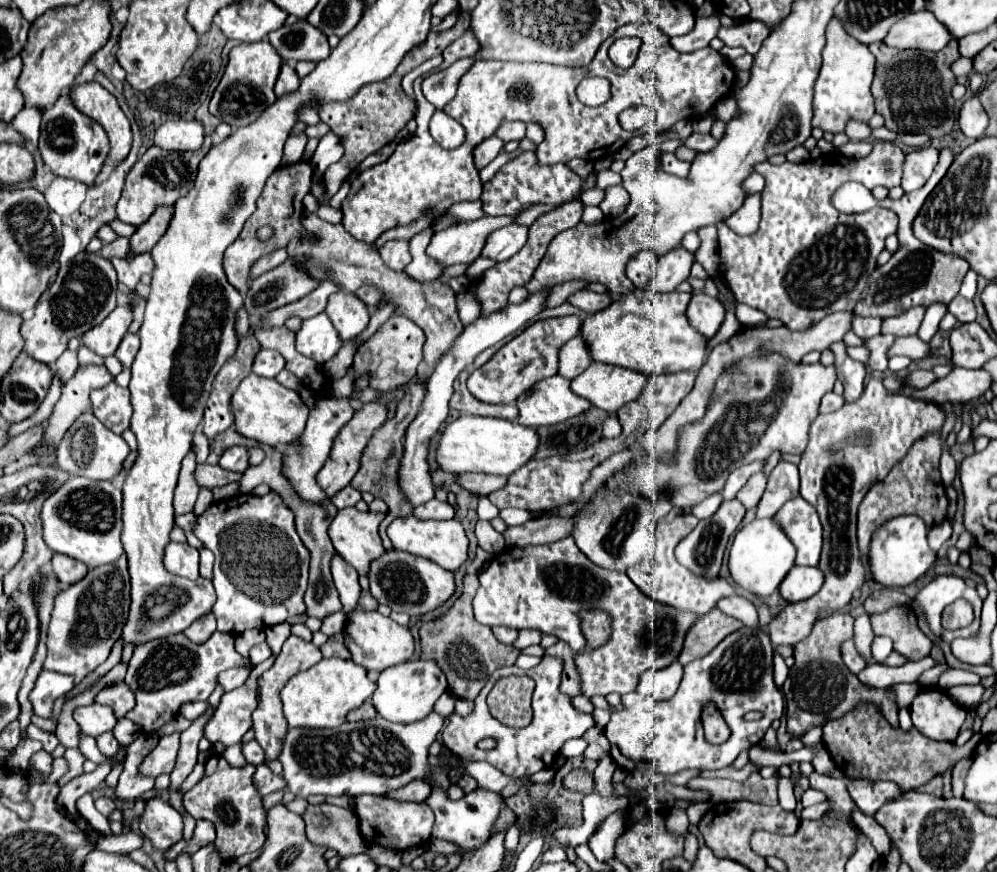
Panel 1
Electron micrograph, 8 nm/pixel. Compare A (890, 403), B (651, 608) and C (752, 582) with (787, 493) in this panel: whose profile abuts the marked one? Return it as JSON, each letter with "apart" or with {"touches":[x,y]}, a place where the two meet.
{"A":{"touches":[798,480]},"B":"apart","C":{"touches":[764,518]}}

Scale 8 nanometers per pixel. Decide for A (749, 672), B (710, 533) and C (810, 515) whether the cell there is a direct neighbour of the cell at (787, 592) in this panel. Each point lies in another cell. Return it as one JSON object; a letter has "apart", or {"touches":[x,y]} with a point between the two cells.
{"A":"apart","B":"apart","C":{"touches":[806,565]}}

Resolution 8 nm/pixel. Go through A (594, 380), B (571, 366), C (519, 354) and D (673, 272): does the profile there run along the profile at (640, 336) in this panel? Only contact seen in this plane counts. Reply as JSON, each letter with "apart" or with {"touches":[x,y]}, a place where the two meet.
{"A":{"touches":[620,366]},"B":{"touches":[587,347]},"C":{"touches":[580,326]},"D":{"touches":[660,292]}}

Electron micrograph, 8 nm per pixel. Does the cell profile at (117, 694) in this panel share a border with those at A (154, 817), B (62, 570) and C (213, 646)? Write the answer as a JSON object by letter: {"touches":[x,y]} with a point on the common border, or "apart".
{"A":"apart","B":"apart","C":{"touches":[134,697]}}

